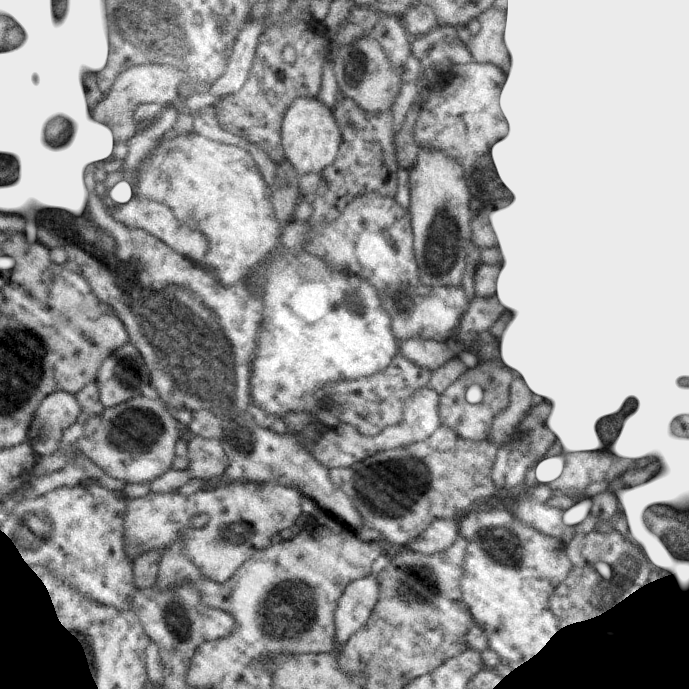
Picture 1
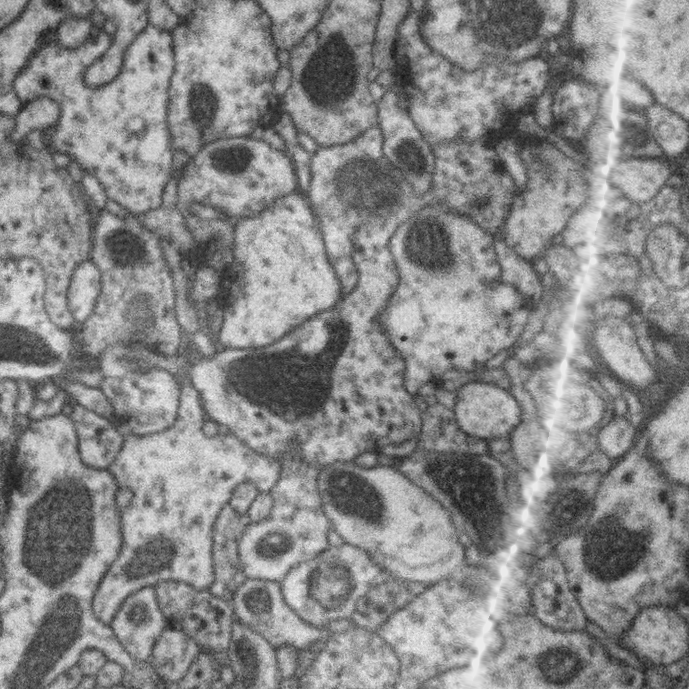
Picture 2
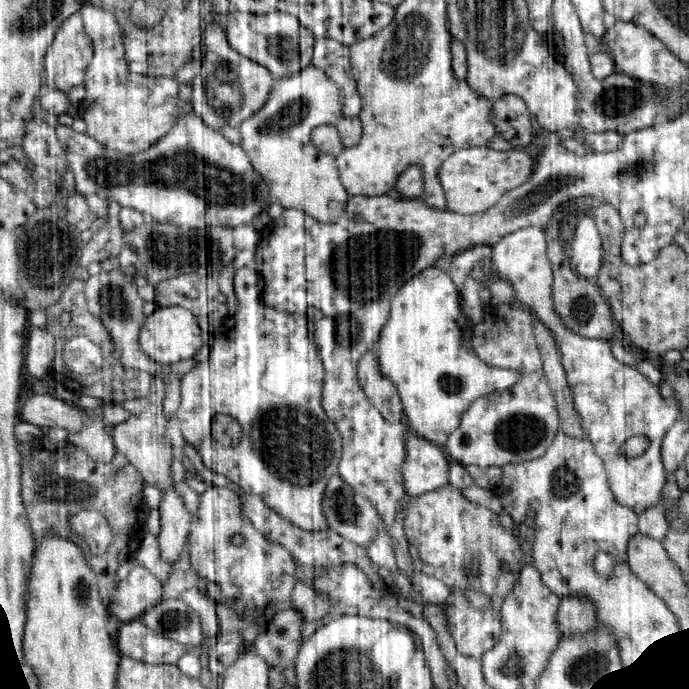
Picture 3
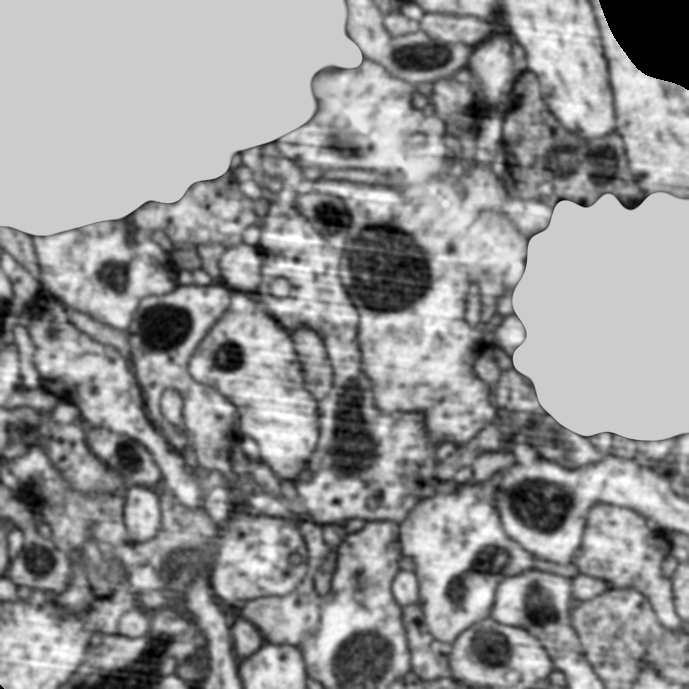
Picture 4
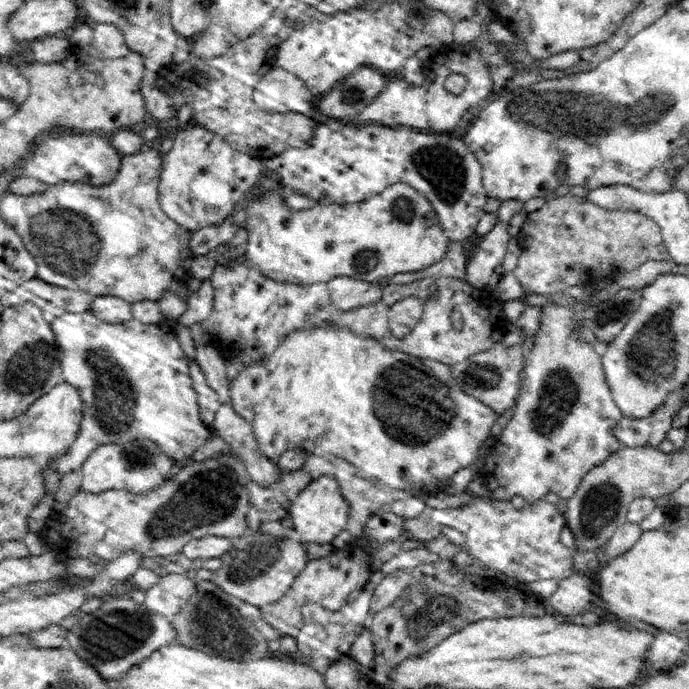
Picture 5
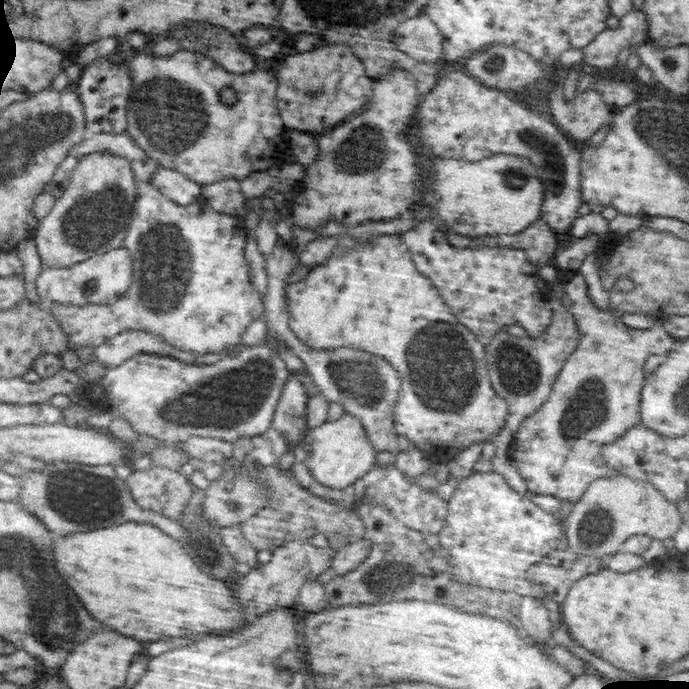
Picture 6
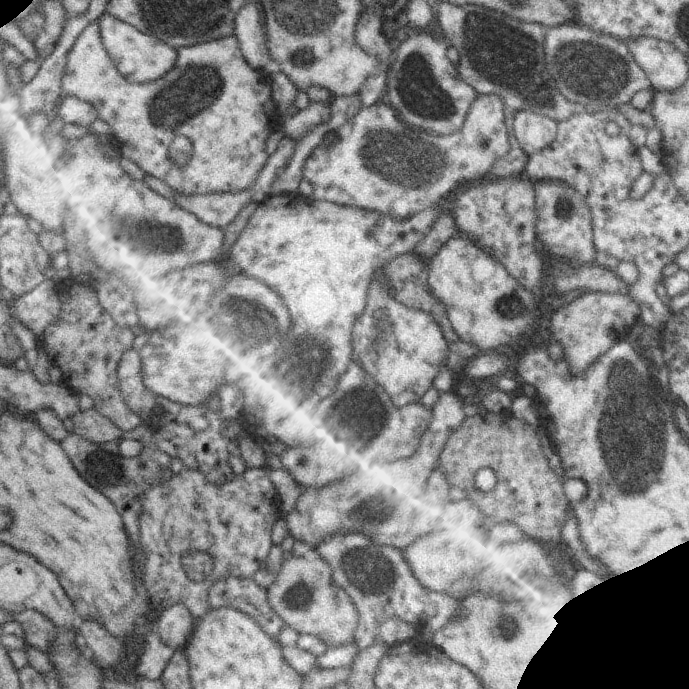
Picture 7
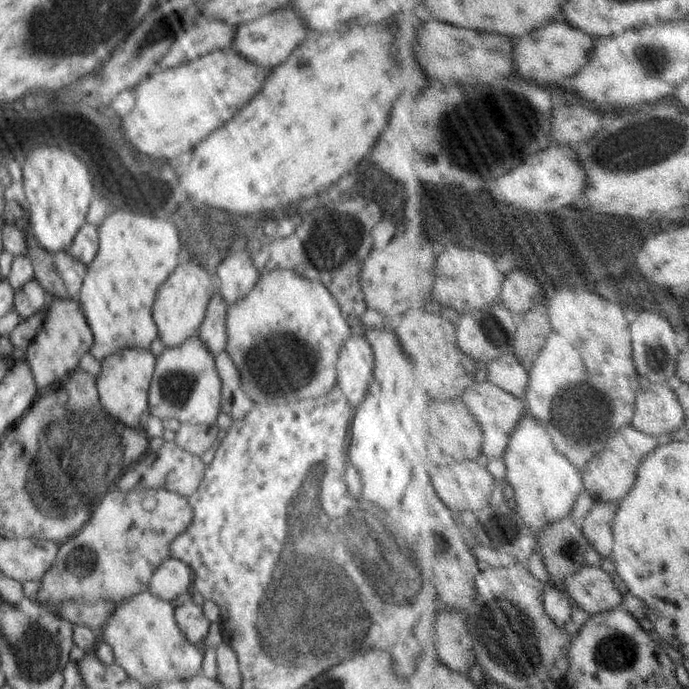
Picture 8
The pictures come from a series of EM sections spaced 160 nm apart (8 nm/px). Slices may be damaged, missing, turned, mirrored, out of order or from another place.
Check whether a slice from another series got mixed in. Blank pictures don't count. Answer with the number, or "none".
8

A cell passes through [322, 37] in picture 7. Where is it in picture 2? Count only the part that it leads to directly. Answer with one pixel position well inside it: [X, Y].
[181, 480]

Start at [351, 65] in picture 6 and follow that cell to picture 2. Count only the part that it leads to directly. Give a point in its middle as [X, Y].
[155, 395]

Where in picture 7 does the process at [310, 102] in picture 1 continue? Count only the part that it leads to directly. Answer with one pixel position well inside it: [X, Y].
[187, 368]

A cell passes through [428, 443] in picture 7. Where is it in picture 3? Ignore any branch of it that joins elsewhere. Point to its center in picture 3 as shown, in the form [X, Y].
[256, 578]

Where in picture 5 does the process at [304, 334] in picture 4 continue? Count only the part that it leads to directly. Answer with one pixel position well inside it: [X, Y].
[347, 293]

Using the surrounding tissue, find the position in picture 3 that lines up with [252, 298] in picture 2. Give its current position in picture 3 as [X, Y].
[431, 323]

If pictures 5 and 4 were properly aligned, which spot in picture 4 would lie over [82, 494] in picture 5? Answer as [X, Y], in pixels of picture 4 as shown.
[590, 559]

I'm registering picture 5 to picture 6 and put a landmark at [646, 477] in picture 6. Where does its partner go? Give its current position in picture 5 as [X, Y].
[628, 439]

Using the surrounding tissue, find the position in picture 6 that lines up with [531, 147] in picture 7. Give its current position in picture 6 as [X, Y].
[428, 42]

